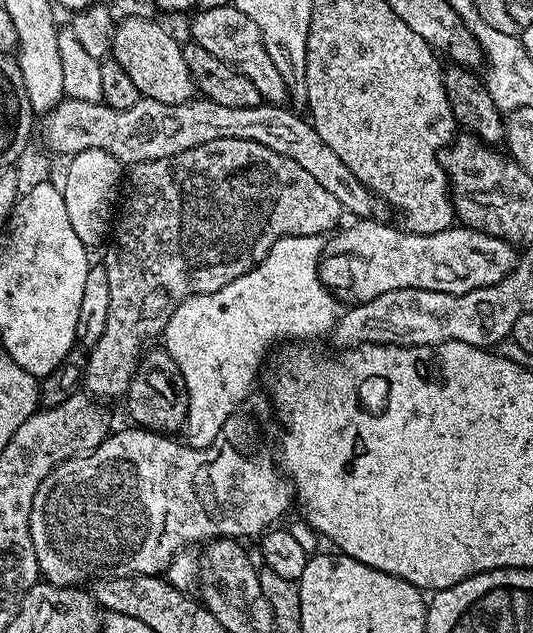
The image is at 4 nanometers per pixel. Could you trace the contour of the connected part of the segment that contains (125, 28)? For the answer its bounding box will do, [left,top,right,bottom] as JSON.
[110,18,197,103]

